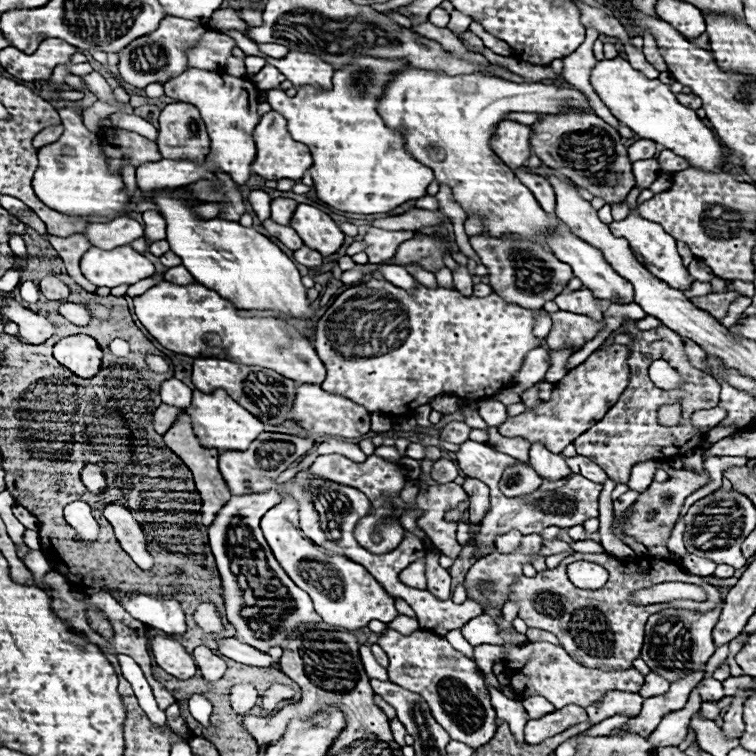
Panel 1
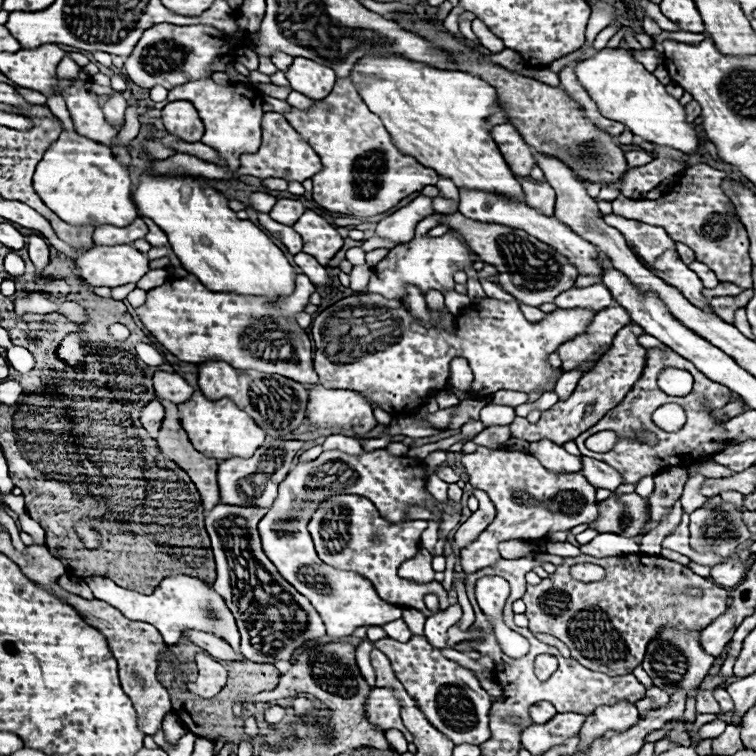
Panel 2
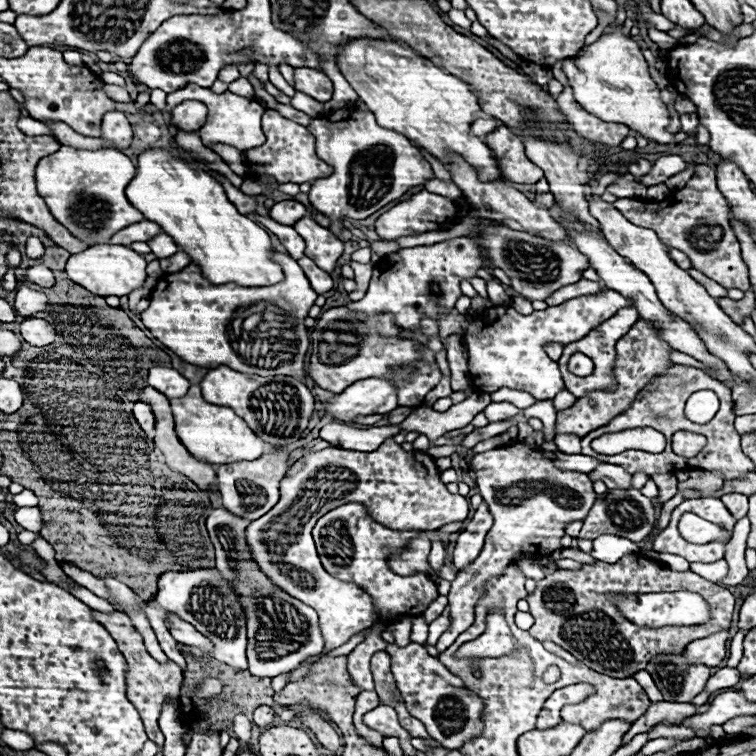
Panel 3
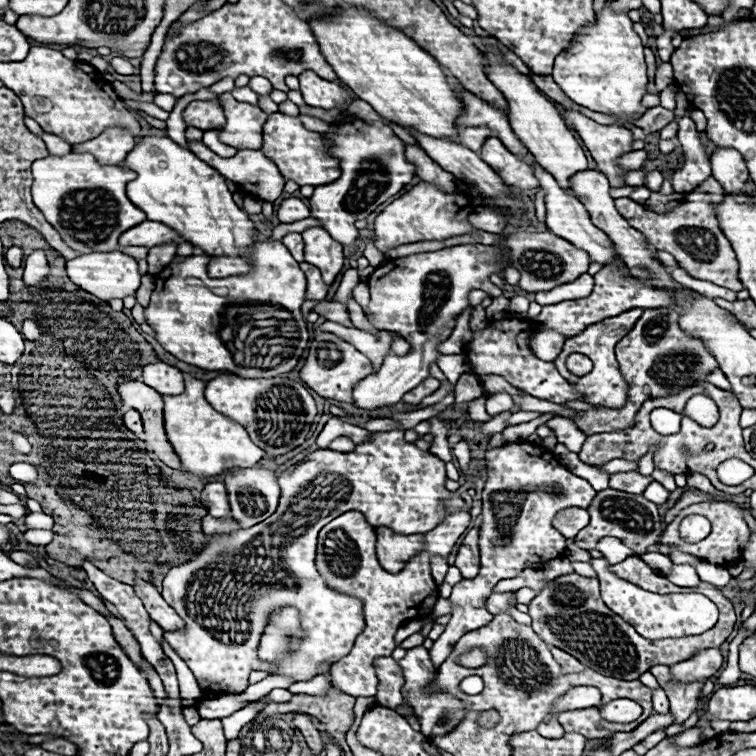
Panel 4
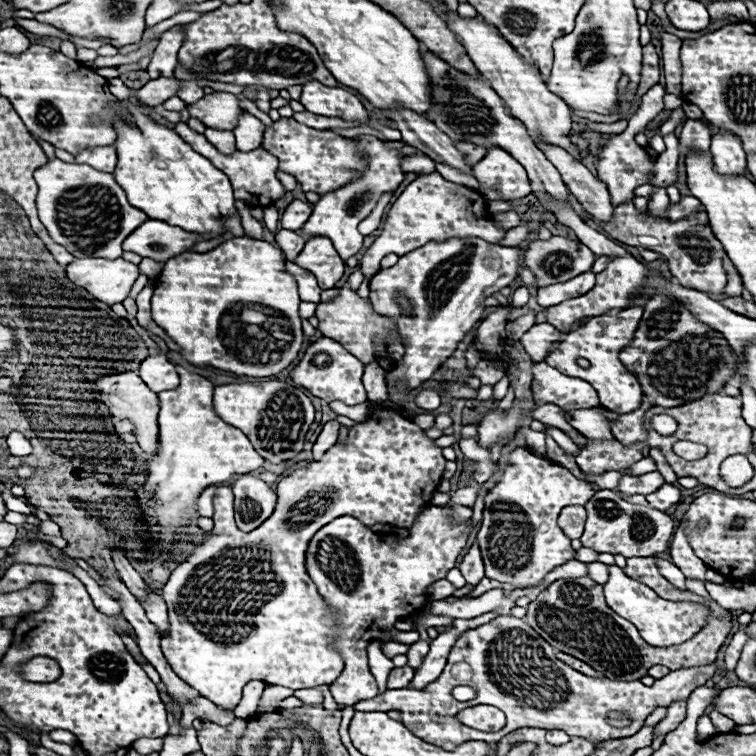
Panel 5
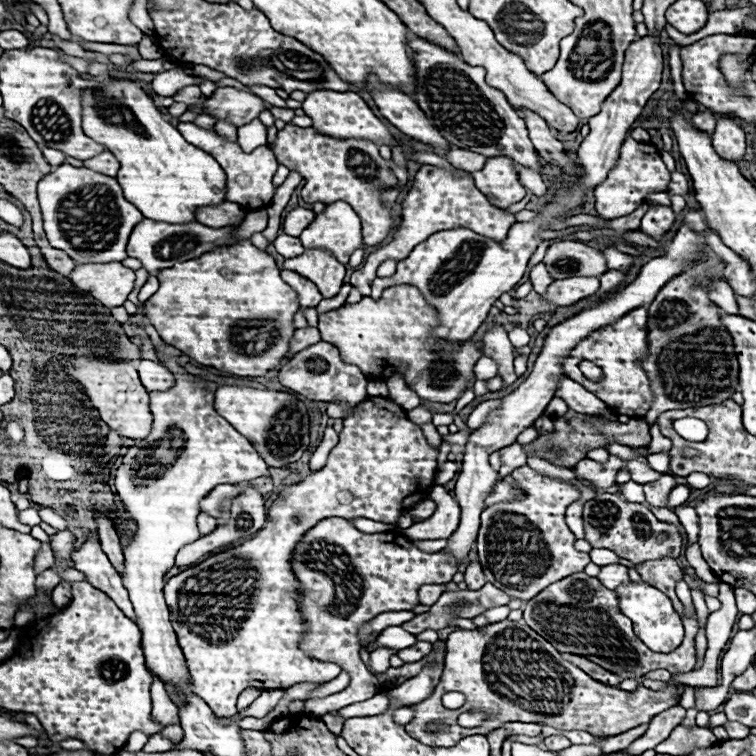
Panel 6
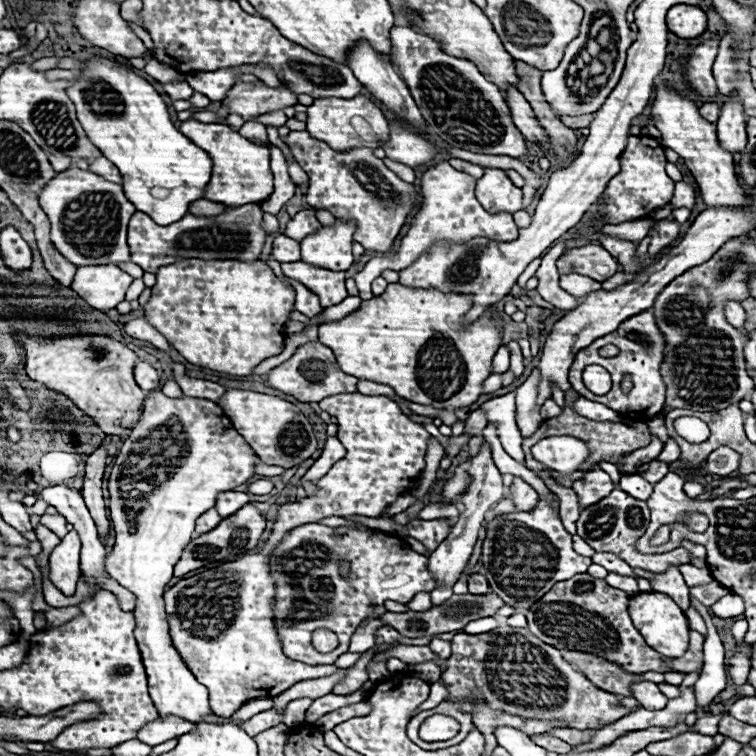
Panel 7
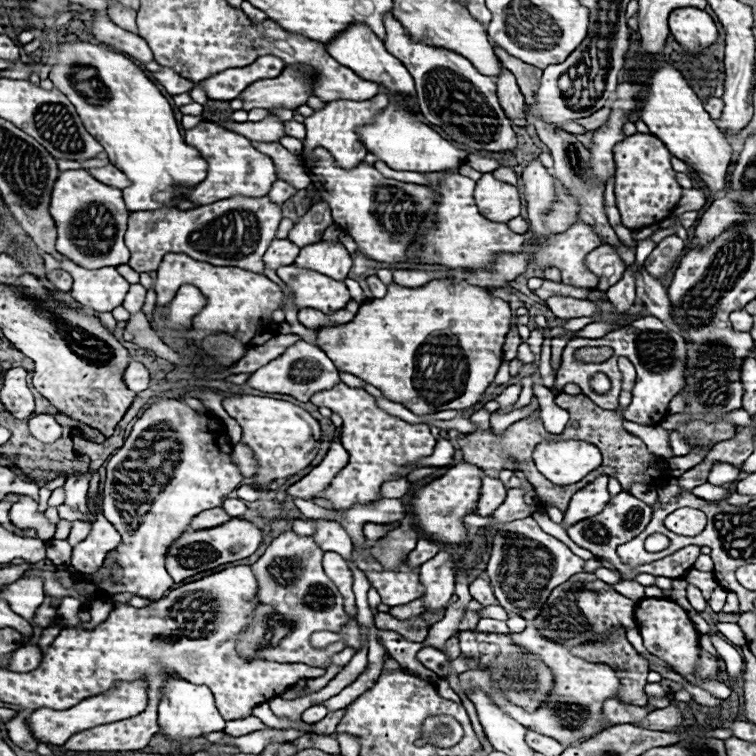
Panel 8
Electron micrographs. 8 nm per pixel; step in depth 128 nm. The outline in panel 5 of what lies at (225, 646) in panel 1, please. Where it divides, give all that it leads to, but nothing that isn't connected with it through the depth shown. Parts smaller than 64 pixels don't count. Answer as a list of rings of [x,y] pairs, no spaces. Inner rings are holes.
[[[112,550],[112,562],[114,562],[114,566],[116,566],[116,570],[118,570],[122,582],[130,588],[130,592],[132,592],[134,596],[140,598],[142,594],[146,594],[146,588],[144,588],[144,580],[142,580],[142,576],[130,566],[128,558],[122,556],[120,550]]]

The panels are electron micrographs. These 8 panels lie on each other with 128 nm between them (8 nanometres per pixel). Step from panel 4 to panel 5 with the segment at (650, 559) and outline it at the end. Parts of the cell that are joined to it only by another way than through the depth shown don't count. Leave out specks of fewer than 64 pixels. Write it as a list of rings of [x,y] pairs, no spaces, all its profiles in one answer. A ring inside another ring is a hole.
[[[658,560],[658,566],[660,566],[660,572],[662,572],[662,576],[664,578],[668,578],[678,590],[686,590],[686,578],[684,578],[684,574],[672,564],[672,562],[668,562],[668,560]]]

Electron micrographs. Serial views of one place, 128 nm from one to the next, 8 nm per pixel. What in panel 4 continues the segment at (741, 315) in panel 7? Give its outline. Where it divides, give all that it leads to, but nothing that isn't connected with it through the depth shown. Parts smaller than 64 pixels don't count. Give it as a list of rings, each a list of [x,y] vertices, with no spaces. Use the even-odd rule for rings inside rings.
[[[708,178],[694,192],[686,194],[686,200],[668,214],[650,212],[632,198],[616,198],[616,208],[632,228],[644,234],[650,246],[654,246],[656,250],[670,252],[678,260],[680,268],[684,268],[692,278],[708,280],[738,292],[744,288],[742,282],[738,282],[738,262],[734,258],[730,242],[726,242],[722,230],[718,230],[718,222],[714,218],[714,206],[710,206],[710,202],[718,202],[722,194],[724,194],[722,186],[714,178]]]

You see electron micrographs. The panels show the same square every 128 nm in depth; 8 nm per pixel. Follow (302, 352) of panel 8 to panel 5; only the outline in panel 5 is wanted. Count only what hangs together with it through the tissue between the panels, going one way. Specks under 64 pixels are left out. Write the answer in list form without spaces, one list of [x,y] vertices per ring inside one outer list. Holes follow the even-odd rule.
[[[322,336],[308,346],[308,350],[304,352],[304,358],[290,372],[290,378],[298,388],[306,388],[316,398],[322,398],[326,402],[340,400],[348,406],[356,406],[356,404],[368,402],[366,390],[362,386],[362,372],[364,372],[364,364],[358,362],[358,358],[346,352],[342,344]]]

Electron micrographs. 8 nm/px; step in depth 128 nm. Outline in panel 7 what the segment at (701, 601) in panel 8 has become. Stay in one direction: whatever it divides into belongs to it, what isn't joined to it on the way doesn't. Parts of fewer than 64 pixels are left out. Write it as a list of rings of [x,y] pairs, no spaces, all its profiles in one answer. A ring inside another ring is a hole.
[[[692,595],[690,600],[691,604],[704,619],[708,631],[708,638],[706,638],[706,642],[704,642],[704,668],[702,668],[700,676],[696,678],[696,682],[694,682],[698,706],[708,706],[708,704],[712,702],[712,698],[714,698],[718,692],[722,692],[722,690],[726,688],[726,684],[728,684],[726,656],[724,656],[722,640],[720,640],[720,636],[718,636],[708,608]]]

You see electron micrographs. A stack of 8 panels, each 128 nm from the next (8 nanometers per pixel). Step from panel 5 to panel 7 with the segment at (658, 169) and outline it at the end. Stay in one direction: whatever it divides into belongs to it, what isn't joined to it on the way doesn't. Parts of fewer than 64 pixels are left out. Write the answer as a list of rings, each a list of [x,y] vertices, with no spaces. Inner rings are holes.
[[[676,182],[676,192],[674,192],[674,198],[672,198],[672,208],[694,208],[696,204],[696,192],[690,184],[686,182]]]

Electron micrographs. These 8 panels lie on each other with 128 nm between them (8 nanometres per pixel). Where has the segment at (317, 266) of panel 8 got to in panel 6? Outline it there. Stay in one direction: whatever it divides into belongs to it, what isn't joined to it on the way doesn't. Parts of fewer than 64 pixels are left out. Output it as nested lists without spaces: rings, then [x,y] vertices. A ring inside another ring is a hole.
[[[334,202],[316,216],[314,224],[300,234],[300,240],[306,250],[328,250],[340,264],[348,264],[350,254],[362,246],[360,218],[346,202]]]

